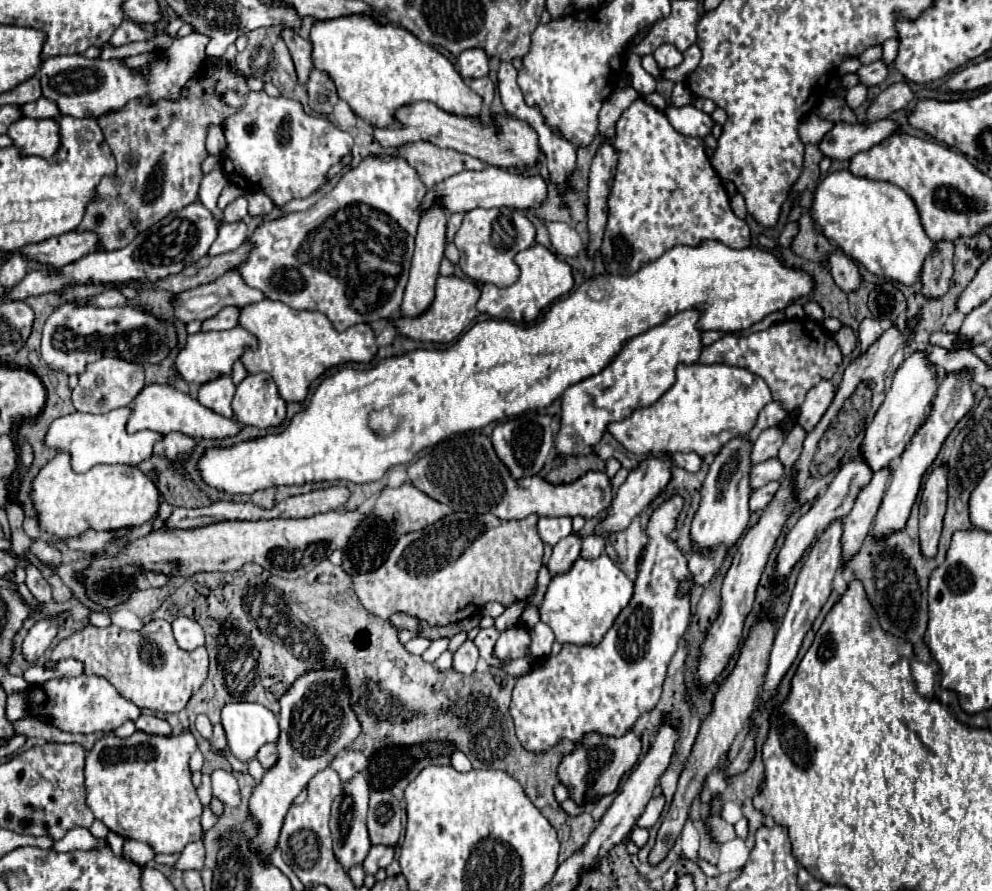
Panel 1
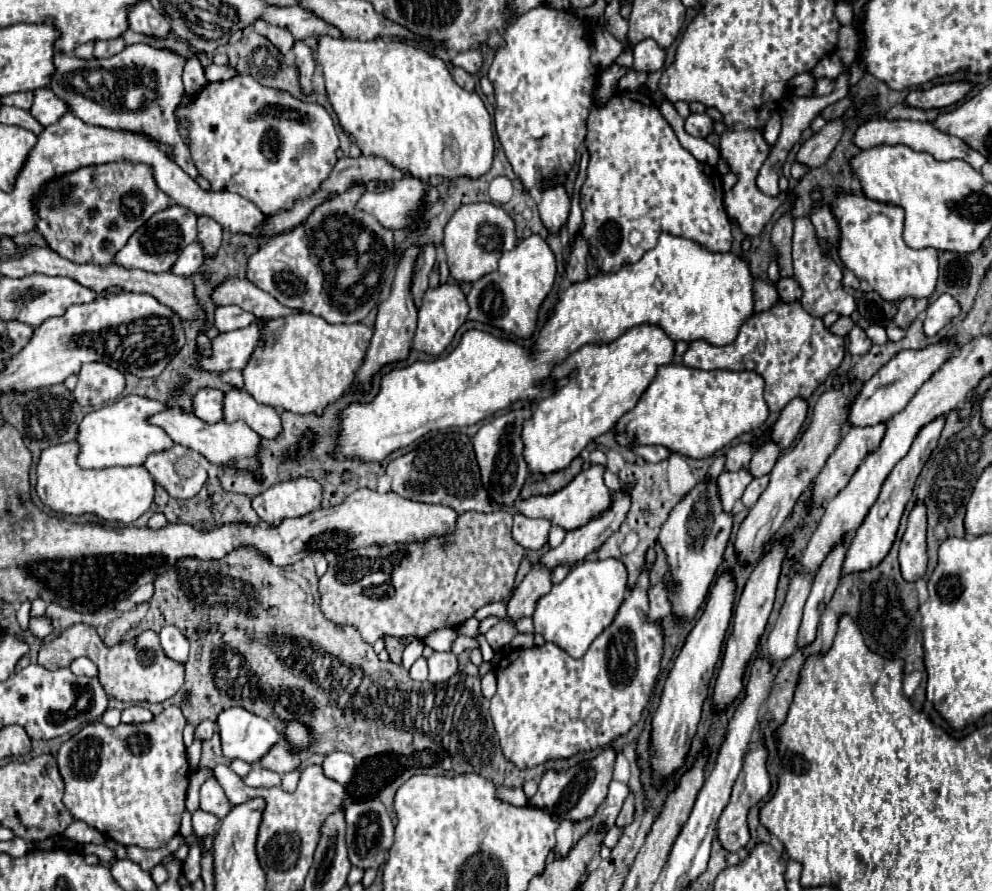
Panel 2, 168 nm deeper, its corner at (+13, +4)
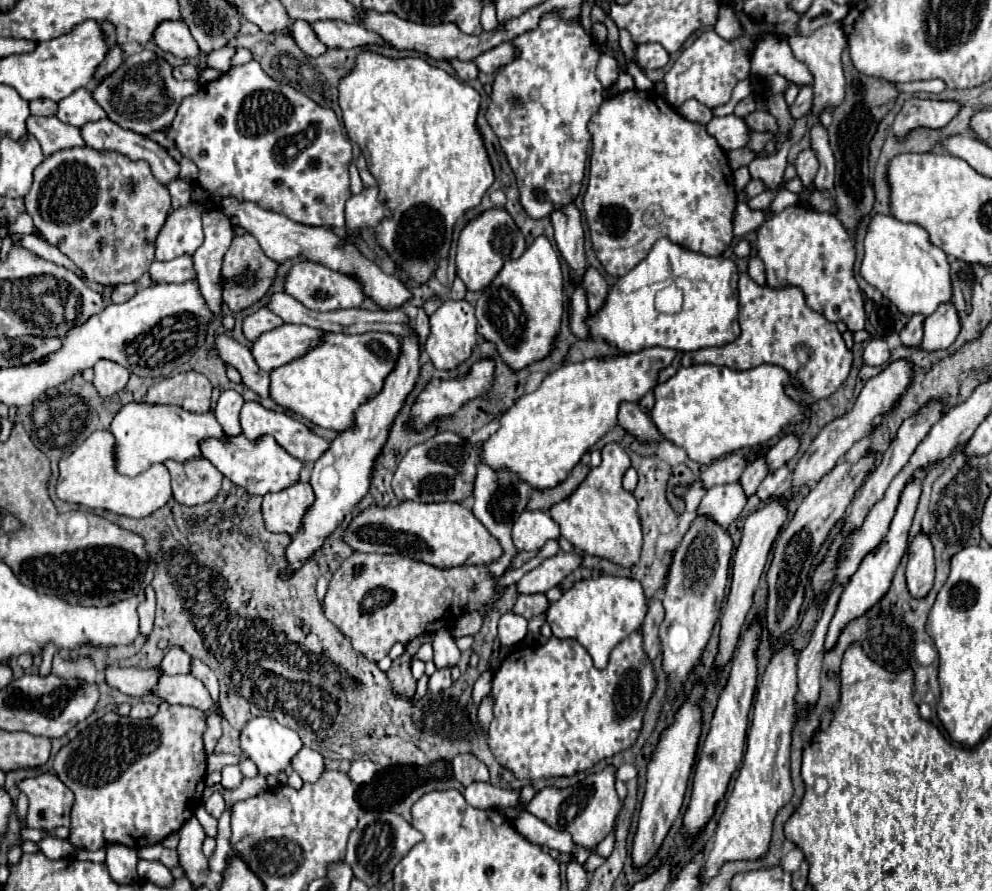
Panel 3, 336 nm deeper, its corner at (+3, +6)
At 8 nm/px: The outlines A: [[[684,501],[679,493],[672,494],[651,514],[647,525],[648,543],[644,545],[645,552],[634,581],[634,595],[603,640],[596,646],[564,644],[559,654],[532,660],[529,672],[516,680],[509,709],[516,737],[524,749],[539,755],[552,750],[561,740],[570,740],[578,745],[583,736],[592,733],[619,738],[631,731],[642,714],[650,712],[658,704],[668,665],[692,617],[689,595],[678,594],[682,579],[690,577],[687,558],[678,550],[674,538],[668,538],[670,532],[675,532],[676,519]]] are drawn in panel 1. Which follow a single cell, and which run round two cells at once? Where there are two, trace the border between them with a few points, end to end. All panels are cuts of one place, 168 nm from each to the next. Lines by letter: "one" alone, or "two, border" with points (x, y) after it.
A: one

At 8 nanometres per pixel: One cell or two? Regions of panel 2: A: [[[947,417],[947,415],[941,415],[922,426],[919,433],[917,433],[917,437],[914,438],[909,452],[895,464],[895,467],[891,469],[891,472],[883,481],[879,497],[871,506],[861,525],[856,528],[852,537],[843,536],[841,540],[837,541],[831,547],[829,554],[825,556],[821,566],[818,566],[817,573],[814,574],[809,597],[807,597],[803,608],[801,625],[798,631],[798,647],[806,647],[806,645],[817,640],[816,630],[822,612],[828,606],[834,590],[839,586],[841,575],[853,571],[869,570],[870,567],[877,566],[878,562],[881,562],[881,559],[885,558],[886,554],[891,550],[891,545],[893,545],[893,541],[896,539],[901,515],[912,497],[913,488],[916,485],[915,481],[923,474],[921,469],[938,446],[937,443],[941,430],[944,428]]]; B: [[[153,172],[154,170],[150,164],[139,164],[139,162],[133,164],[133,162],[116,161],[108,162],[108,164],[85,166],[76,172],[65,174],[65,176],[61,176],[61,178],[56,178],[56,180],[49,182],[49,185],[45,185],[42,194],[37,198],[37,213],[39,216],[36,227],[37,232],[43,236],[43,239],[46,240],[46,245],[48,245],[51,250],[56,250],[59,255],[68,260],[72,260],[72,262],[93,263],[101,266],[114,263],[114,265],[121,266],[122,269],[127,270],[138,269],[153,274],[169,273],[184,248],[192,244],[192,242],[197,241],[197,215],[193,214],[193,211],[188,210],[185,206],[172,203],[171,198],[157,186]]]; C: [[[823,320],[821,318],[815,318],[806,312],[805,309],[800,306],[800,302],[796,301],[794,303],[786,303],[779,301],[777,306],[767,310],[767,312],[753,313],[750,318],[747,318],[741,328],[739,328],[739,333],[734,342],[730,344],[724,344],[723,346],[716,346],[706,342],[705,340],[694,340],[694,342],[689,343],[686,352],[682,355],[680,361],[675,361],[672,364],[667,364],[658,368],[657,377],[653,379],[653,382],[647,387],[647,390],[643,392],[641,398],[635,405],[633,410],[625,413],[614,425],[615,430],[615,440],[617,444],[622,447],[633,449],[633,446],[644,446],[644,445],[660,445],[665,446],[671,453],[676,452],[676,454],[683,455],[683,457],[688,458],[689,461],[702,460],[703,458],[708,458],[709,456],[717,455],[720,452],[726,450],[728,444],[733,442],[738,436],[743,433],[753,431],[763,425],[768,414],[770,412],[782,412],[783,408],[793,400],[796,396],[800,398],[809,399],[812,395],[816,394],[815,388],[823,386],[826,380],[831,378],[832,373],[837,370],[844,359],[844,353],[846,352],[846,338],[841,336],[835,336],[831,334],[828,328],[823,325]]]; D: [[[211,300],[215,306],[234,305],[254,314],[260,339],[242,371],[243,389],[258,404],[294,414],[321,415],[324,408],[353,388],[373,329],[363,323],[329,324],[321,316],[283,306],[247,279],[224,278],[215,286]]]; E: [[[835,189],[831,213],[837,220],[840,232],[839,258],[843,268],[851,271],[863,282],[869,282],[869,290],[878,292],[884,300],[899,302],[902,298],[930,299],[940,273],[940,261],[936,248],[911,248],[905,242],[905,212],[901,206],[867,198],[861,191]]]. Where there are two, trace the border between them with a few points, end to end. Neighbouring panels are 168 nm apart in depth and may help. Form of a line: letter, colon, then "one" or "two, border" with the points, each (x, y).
A: two, border (850, 537), (842, 564), (842, 573)
B: two, border (172, 204), (153, 213), (140, 225), (113, 255), (113, 262)
C: two, border (680, 360), (690, 367), (707, 370), (756, 371), (764, 382), (763, 399), (770, 411)
D: two, border (298, 311), (275, 318), (259, 317), (256, 319)
E: one

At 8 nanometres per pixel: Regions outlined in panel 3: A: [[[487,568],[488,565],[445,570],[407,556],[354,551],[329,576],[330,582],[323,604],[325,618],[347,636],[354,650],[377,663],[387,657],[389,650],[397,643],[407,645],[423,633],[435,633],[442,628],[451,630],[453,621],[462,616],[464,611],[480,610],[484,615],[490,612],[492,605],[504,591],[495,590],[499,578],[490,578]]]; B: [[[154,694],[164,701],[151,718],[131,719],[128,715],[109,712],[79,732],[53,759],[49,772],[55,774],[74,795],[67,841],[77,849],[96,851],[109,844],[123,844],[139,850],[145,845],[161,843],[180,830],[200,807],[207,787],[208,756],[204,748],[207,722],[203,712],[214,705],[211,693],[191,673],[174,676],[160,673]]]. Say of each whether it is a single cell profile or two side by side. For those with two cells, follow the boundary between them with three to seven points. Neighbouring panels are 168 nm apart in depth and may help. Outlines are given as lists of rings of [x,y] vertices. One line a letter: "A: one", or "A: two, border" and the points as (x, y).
A: one
B: two, border (164, 701), (172, 704), (197, 707), (202, 712)

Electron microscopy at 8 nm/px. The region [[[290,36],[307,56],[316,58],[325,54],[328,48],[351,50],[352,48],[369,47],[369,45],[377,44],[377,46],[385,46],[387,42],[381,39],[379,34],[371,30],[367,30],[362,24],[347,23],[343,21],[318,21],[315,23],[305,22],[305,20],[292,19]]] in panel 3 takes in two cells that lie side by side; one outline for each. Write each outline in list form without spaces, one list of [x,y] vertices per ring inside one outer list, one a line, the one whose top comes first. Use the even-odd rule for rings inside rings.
[[[292,19],[292,25],[290,29],[290,36],[307,56],[316,58],[325,54],[328,46],[325,46],[321,40],[315,34],[311,23],[305,22],[305,20]]]
[[[318,21],[311,23],[311,27],[313,27],[313,30],[315,34],[317,34],[319,40],[331,49],[342,48],[344,50],[351,50],[352,48],[369,47],[369,45],[372,44],[377,44],[377,46],[387,45],[387,42],[382,40],[379,34],[376,34],[371,30],[367,30],[367,28],[362,26],[362,24],[347,23],[343,21]]]

